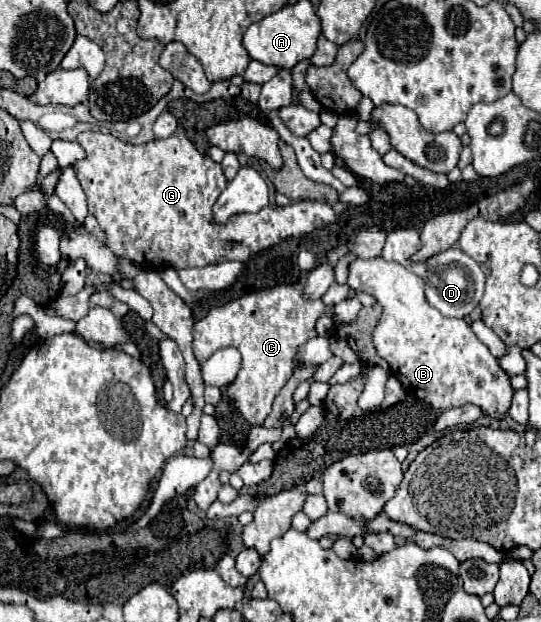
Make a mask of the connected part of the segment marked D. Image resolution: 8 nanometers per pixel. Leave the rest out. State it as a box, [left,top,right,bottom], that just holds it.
[413,247,485,319]

